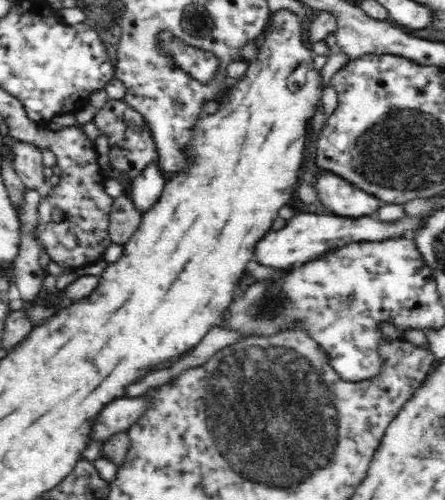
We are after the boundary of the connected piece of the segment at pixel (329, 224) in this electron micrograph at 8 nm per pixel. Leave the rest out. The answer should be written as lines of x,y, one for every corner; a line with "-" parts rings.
301,211
294,214
288,223
278,229
264,233
256,245
253,246
252,260
257,265
282,269
293,264
302,264
304,261
312,261
313,258
320,257
322,251
328,251
336,245
344,245
350,241
380,241
386,235
400,235
404,233
402,229
416,229
420,223
412,223
408,219
398,221
398,223
382,222
377,217
359,217
358,219
348,219
348,216
338,216
334,213
310,213

